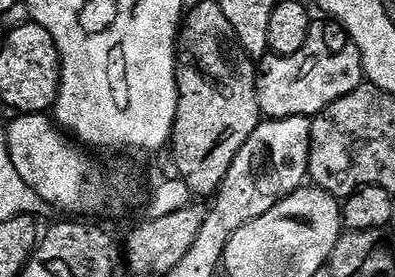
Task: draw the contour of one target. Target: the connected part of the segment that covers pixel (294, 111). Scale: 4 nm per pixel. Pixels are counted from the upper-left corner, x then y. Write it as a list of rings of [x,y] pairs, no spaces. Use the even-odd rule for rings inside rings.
[[[332,18],[314,19],[311,34],[307,34],[307,42],[299,54],[260,57],[256,69],[261,115],[270,120],[315,117],[331,106],[331,102],[351,94],[351,90],[360,88],[363,83],[359,50],[344,28]]]

